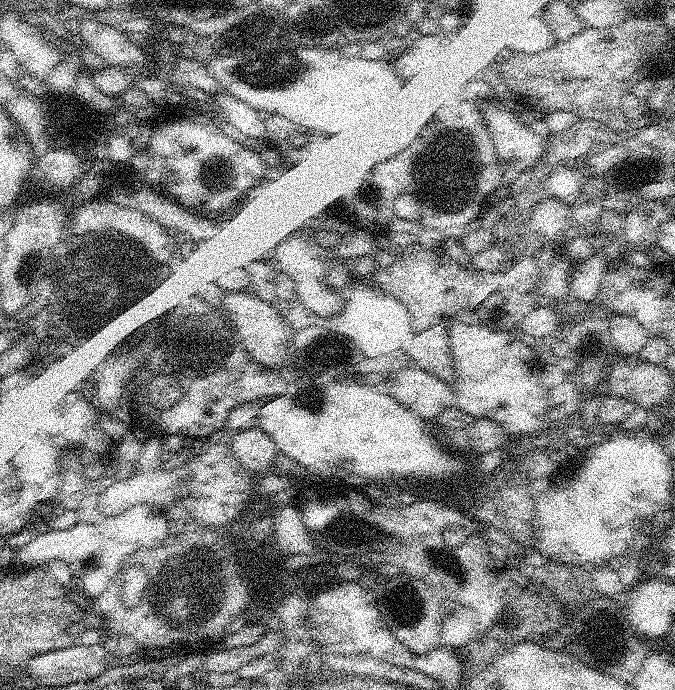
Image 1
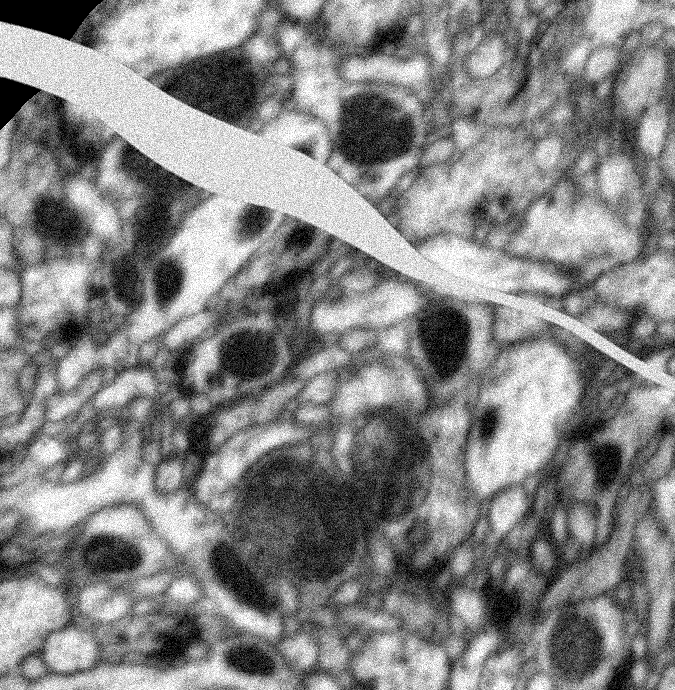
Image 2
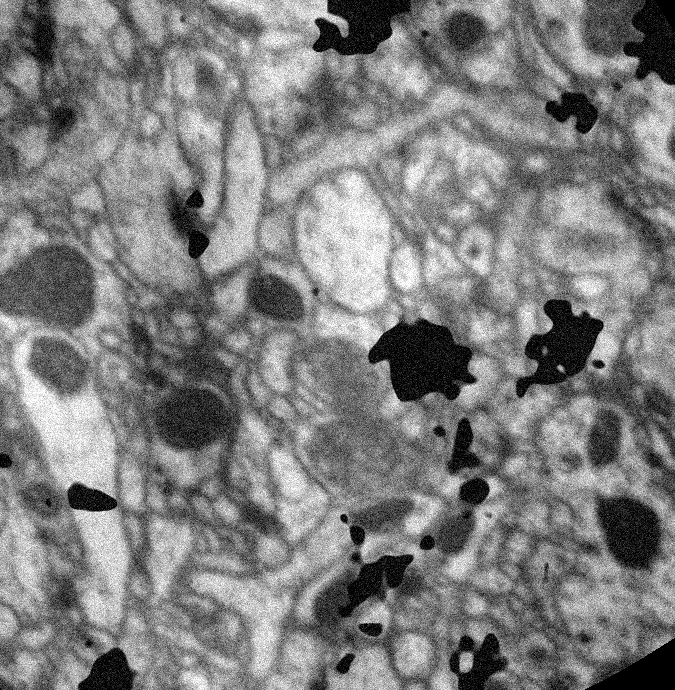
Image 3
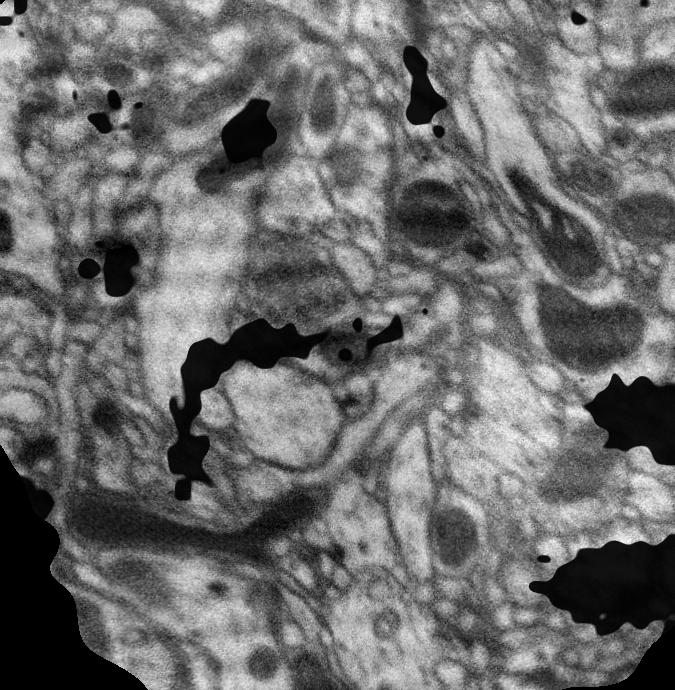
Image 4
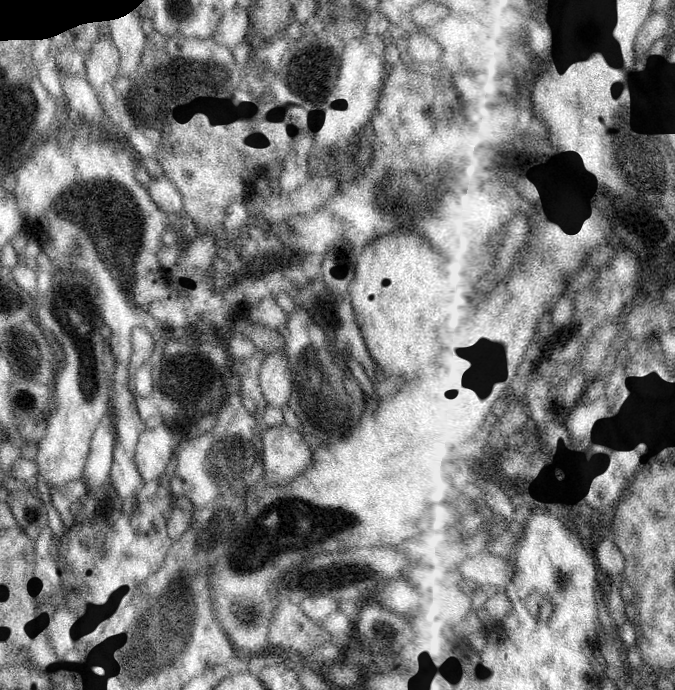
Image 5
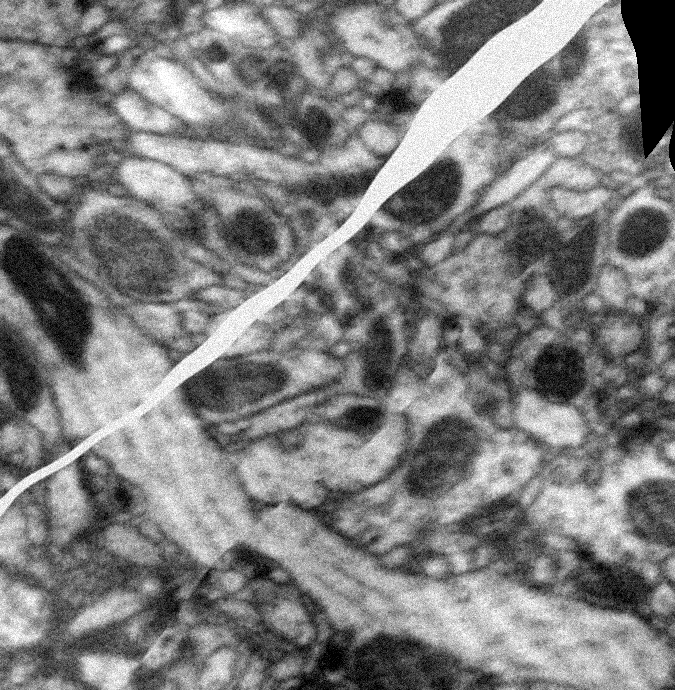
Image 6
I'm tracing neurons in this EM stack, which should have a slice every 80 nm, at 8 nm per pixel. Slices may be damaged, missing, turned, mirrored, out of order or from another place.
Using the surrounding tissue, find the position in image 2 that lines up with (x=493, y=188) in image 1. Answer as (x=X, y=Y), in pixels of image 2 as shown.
(x=420, y=109)

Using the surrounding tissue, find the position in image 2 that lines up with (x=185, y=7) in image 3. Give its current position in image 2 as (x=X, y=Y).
(x=669, y=134)

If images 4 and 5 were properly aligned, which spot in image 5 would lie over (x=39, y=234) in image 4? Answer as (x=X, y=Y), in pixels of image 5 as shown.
(x=524, y=546)

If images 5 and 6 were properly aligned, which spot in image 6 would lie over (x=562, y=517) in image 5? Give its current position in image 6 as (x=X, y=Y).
(x=61, y=620)

